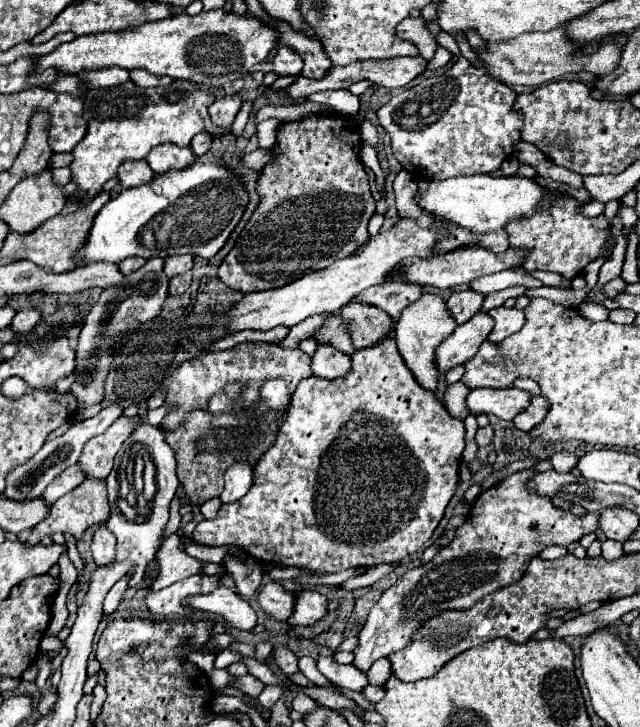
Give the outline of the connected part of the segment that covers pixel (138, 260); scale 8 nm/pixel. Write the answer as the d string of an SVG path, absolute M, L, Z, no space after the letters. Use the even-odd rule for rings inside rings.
M129 257L127 261L121 261L121 263L119 263L119 269L121 269L125 275L131 275L131 273L135 273L137 269L141 269L145 261L147 261L147 259L143 259L143 257Z

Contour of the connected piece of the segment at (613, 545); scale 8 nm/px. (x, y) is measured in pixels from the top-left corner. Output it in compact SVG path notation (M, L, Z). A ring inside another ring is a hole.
M611 539L603 541L601 555L605 555L607 559L617 559L617 557L621 557L621 555L623 555L623 543L611 541Z

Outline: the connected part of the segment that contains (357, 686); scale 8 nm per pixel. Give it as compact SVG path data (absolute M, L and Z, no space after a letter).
M319 657L317 659L317 669L335 685L351 689L351 691L361 691L367 685L367 675L357 669L355 665L341 665L333 657Z

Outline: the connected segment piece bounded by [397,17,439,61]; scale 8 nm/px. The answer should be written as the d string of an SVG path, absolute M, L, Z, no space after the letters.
M407 17L401 21L401 25L397 27L397 35L401 39L409 39L419 47L419 53L429 61L435 54L435 49L439 47L433 33L427 29L425 19L423 17Z

